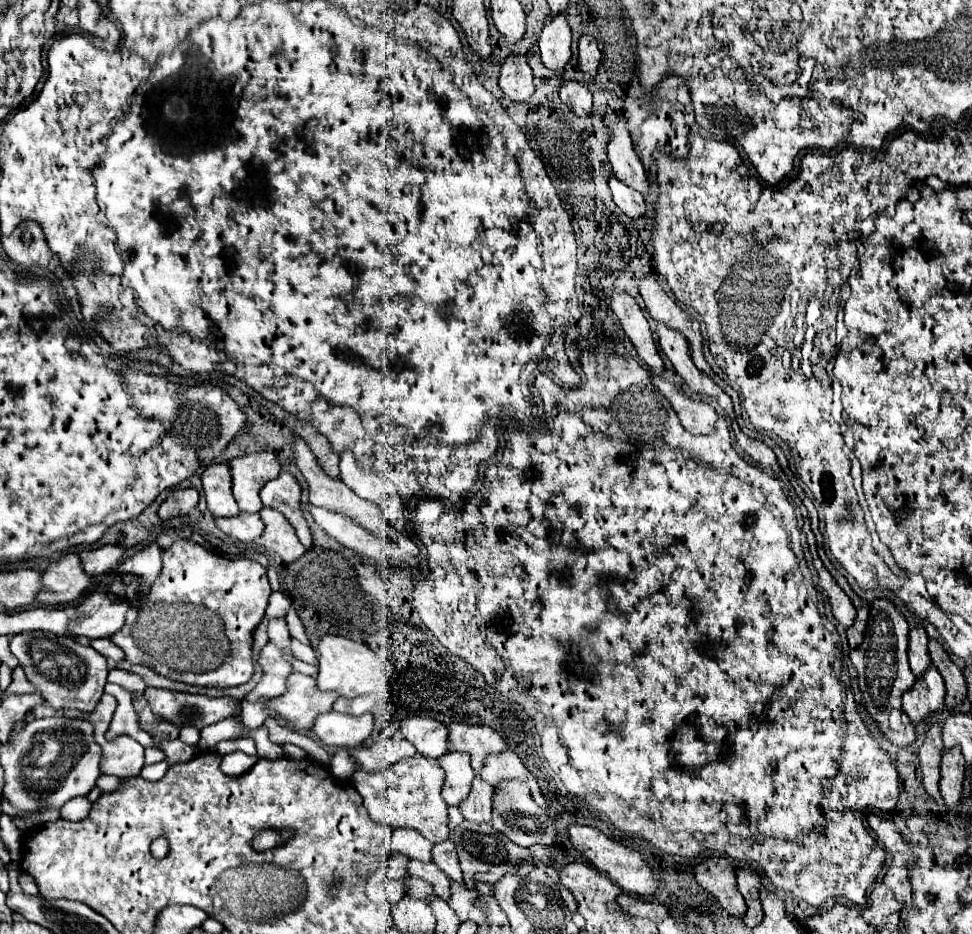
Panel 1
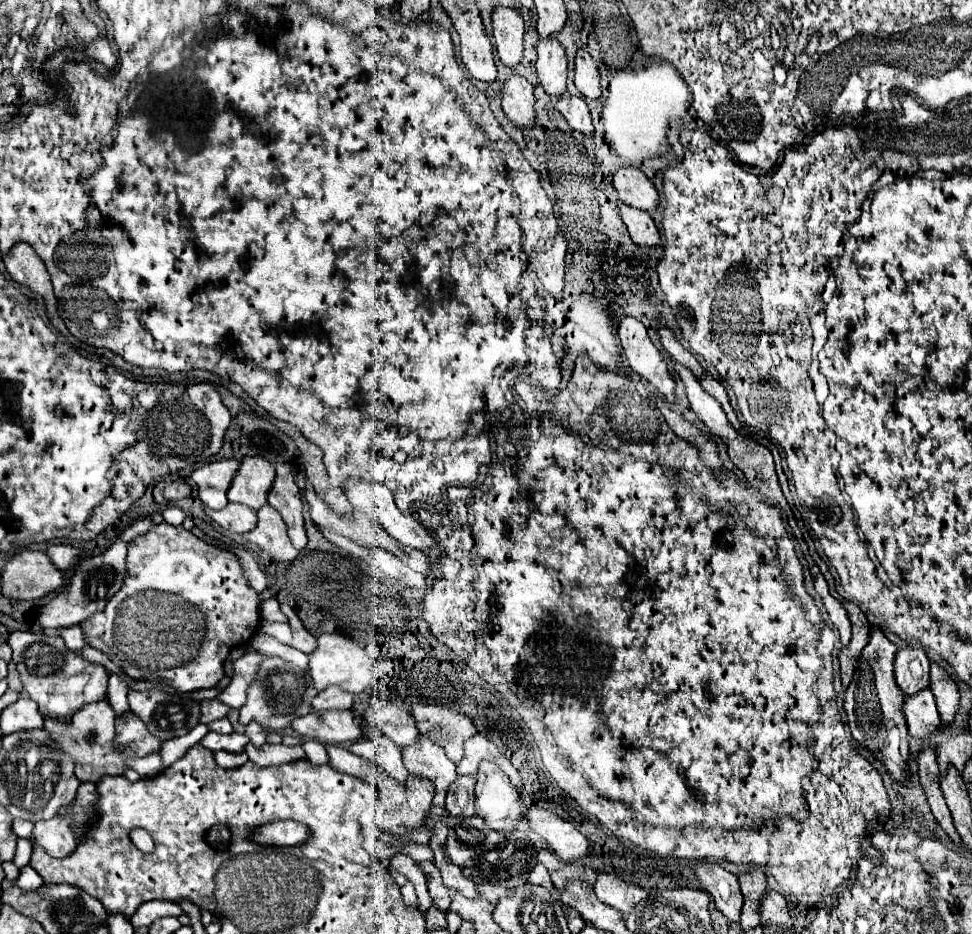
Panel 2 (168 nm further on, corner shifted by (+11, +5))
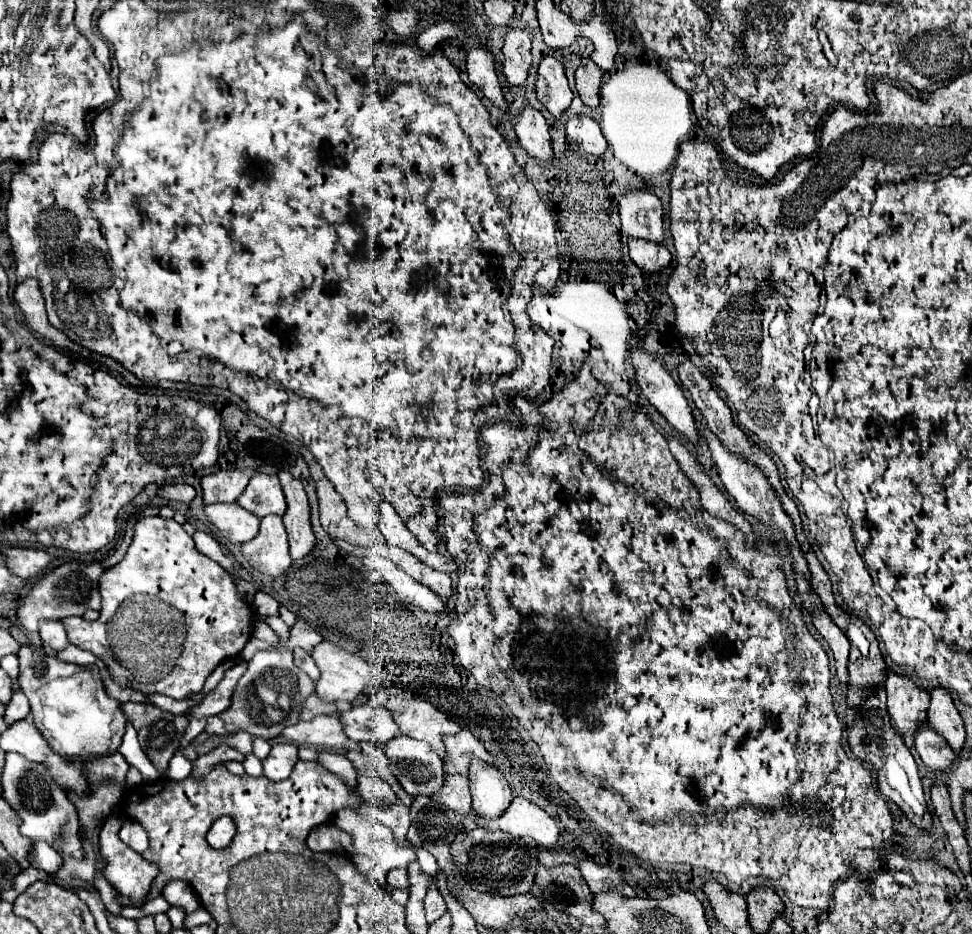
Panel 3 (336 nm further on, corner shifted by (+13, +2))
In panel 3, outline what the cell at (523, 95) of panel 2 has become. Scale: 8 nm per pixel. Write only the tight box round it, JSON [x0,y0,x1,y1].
[514,106,552,166]

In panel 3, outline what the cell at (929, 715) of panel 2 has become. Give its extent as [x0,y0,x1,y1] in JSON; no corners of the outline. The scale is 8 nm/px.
[914,724,956,772]

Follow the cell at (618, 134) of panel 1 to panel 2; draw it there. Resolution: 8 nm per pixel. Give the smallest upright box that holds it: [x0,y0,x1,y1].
[612,167,658,211]

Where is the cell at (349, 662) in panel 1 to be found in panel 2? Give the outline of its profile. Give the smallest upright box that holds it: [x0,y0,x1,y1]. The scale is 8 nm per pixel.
[310,633,376,693]

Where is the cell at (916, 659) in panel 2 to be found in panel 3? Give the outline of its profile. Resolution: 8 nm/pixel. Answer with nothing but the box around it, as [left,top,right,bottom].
[886,672,930,748]

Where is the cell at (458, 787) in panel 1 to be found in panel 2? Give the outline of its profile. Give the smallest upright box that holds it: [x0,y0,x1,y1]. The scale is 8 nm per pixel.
[402,739,456,807]

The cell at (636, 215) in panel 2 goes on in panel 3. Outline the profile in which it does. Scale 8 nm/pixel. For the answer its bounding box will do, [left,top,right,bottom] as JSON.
[628,238,672,274]

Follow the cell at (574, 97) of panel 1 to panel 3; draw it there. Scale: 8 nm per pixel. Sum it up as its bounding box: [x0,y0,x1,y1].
[566,116,608,158]

